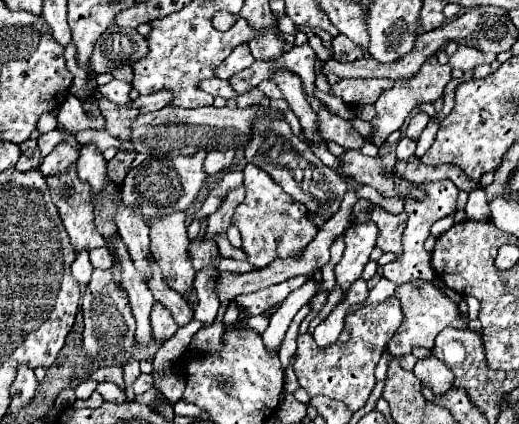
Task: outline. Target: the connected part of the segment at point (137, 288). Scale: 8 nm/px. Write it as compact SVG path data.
M118 241L118 261L122 261L122 285L126 285L126 293L130 297L132 313L136 317L136 341L142 345L150 345L154 341L150 327L150 311L154 305L154 295L148 285L142 281L142 273L138 273L126 253L126 245Z

